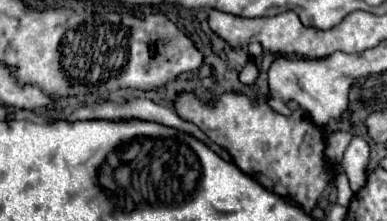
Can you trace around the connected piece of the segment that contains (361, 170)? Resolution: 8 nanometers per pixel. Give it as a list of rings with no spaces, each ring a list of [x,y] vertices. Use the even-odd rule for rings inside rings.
[[[352,136],[350,144],[346,148],[346,160],[342,160],[342,168],[350,180],[352,192],[356,192],[356,190],[360,190],[360,186],[364,186],[368,158],[370,158],[368,142],[360,136]]]

